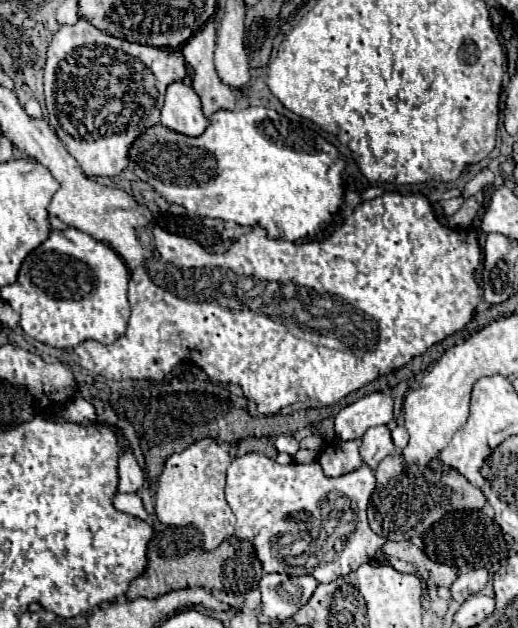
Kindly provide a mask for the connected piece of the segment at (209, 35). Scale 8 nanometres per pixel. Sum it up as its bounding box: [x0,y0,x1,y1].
[181,21,235,117]

